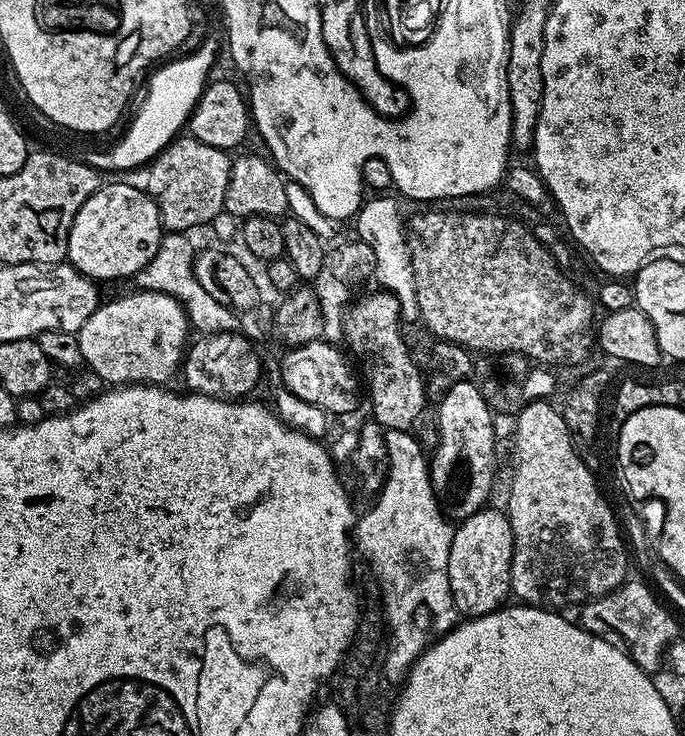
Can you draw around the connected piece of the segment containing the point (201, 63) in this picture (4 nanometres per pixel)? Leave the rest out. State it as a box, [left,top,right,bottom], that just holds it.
[86,35,218,170]

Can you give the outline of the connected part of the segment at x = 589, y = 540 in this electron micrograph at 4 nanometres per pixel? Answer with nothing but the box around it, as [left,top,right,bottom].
[506,399,630,610]

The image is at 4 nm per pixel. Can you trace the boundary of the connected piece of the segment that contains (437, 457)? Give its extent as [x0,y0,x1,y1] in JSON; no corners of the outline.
[430,379,496,522]

